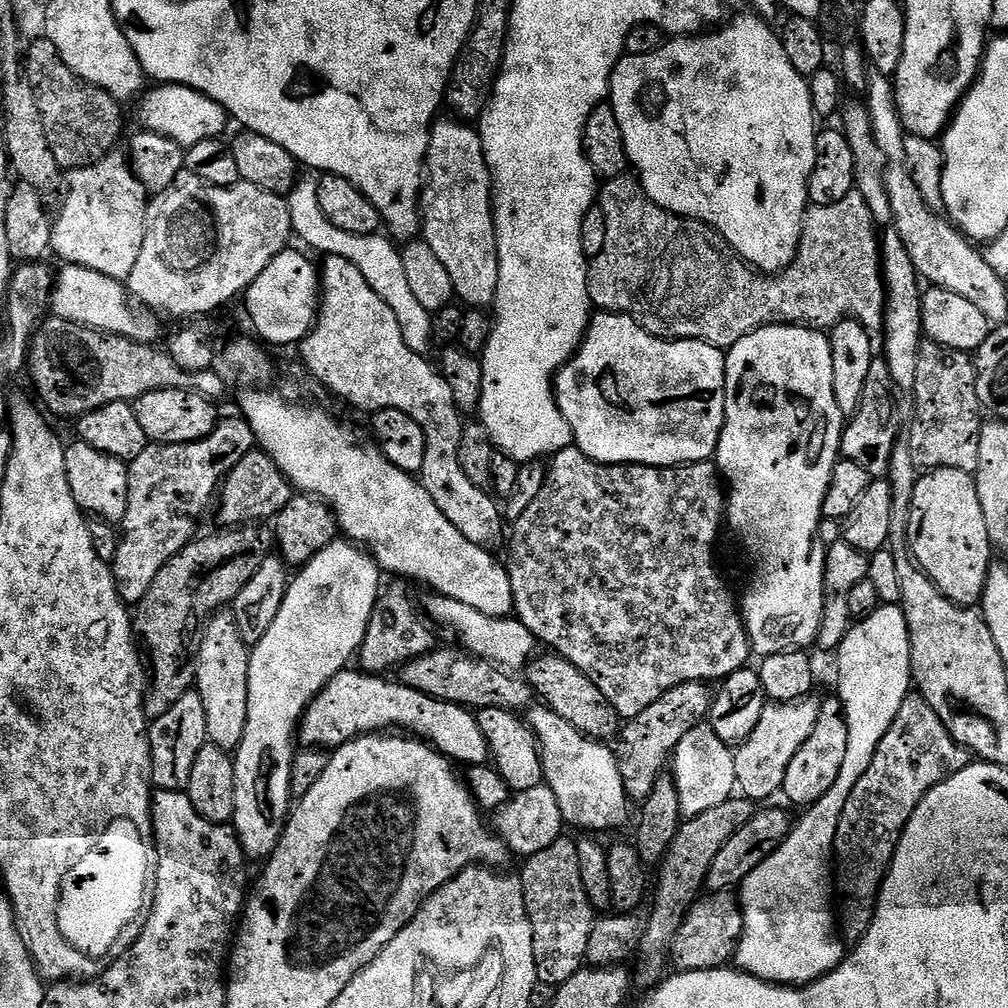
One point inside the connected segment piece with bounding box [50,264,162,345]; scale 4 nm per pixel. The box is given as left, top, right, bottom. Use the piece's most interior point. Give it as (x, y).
(80, 295)

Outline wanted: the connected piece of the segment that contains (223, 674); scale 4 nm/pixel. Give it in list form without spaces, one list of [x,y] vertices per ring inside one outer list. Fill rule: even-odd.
[[[231,611],[217,612],[208,621],[200,638],[200,652],[196,655],[194,691],[202,698],[202,706],[206,706],[206,730],[209,741],[230,754],[235,753],[246,734],[250,698],[249,655],[249,645],[242,642]]]

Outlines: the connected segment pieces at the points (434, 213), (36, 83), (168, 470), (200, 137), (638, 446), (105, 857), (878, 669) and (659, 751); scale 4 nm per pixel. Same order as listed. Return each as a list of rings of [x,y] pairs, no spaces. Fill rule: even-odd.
[[[437,119],[428,134],[426,179],[420,193],[422,239],[434,250],[434,258],[450,273],[455,299],[469,309],[484,310],[495,305],[498,290],[492,175],[486,166],[479,131],[471,123],[451,119]]]
[[[39,38],[26,48],[26,71],[32,89],[35,89],[38,108],[50,149],[58,166],[63,170],[85,168],[98,161],[117,147],[124,132],[124,112],[121,101],[106,90],[87,84],[58,54],[54,42]]]
[[[221,419],[216,429],[206,438],[185,444],[149,443],[148,447],[142,450],[142,454],[138,454],[138,458],[128,464],[130,482],[128,505],[126,514],[118,525],[120,537],[118,550],[110,561],[116,589],[125,604],[129,606],[140,604],[142,598],[146,598],[146,590],[150,590],[154,578],[158,578],[158,570],[162,570],[162,566],[166,566],[166,562],[170,562],[174,554],[178,554],[187,544],[192,543],[197,535],[196,523],[203,518],[208,503],[211,500],[213,503],[224,477],[228,476],[230,470],[234,470],[234,466],[238,466],[238,462],[242,462],[242,458],[246,458],[246,454],[253,452],[256,447],[256,436],[247,420]]]
[[[161,83],[152,87],[149,87],[138,100],[140,120],[144,123],[141,125],[147,131],[162,134],[181,144],[185,150],[198,142],[214,140],[225,135],[224,127],[230,124],[230,117],[228,111],[218,102],[214,102],[202,92],[185,88],[183,84]]]
[[[597,311],[589,319],[588,330],[584,334],[576,353],[569,358],[568,363],[556,373],[554,377],[554,391],[556,404],[560,408],[562,418],[570,426],[574,437],[575,447],[582,454],[586,454],[592,460],[600,464],[645,464],[655,468],[675,468],[686,464],[697,464],[703,460],[712,460],[716,454],[716,447],[722,434],[724,425],[724,407],[726,406],[726,352],[723,348],[715,348],[701,340],[662,340],[658,336],[652,336],[631,316],[625,316],[619,312]]]
[[[115,819],[99,833],[93,848],[63,876],[56,911],[59,932],[83,957],[104,957],[122,932],[143,913],[152,854],[142,832],[141,825],[129,819]]]
[[[881,603],[865,620],[857,620],[849,628],[842,646],[835,653],[837,682],[835,691],[840,697],[846,714],[846,759],[834,786],[818,798],[816,804],[788,833],[787,838],[777,846],[776,851],[765,856],[753,872],[739,885],[738,899],[744,910],[744,932],[736,947],[734,964],[743,975],[754,976],[765,984],[781,986],[803,986],[815,984],[820,977],[828,976],[835,968],[841,967],[846,959],[845,941],[838,931],[838,920],[834,915],[834,838],[838,822],[842,818],[842,806],[850,798],[850,790],[858,786],[858,778],[870,770],[878,742],[886,738],[886,730],[898,718],[902,702],[913,691],[912,663],[910,662],[910,630],[906,626],[906,614],[899,603]]]
[[[704,682],[674,686],[674,690],[662,694],[662,698],[654,702],[654,706],[646,706],[642,714],[621,727],[614,751],[618,770],[633,801],[643,802],[648,799],[648,795],[654,790],[654,782],[665,773],[666,765],[671,761],[678,742],[682,742],[682,738],[690,734],[694,726],[705,723],[714,699],[713,693],[708,693],[708,688],[709,685]]]

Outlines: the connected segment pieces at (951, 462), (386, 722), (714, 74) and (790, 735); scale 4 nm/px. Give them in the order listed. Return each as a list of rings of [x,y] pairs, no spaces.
[[[921,343],[918,358],[918,374],[914,378],[911,395],[916,396],[916,421],[912,433],[906,437],[910,458],[921,472],[933,472],[935,468],[949,468],[975,473],[978,470],[978,442],[982,427],[982,409],[976,389],[976,362],[967,352],[959,352],[941,344]]]
[[[345,670],[338,673],[308,704],[308,709],[304,711],[304,717],[300,719],[298,725],[298,740],[299,743],[301,740],[304,748],[335,750],[360,736],[380,734],[385,730],[403,730],[431,744],[437,752],[441,752],[457,765],[471,766],[489,763],[488,743],[478,726],[476,716],[469,709],[463,708],[461,704],[447,704],[445,700],[436,700],[418,690],[408,688],[395,679],[384,680],[388,678],[380,674],[369,674],[363,670],[352,671]]]
[[[759,14],[751,15],[736,16],[723,26],[705,31],[703,34],[665,39],[660,47],[650,54],[621,56],[616,69],[612,71],[610,103],[614,114],[618,114],[618,126],[622,126],[622,138],[626,142],[628,162],[644,188],[644,195],[658,206],[665,208],[667,212],[708,224],[757,272],[775,274],[783,272],[790,266],[800,245],[804,213],[810,207],[808,183],[810,174],[814,170],[818,117],[812,108],[808,80],[802,74],[798,74],[794,66],[790,66],[790,58],[786,58],[786,50],[782,46],[777,29],[772,29],[768,25],[771,23],[765,17]]]
[[[815,695],[805,696],[803,700],[791,700],[785,704],[765,703],[762,718],[758,718],[758,726],[754,726],[754,734],[750,734],[750,738],[740,743],[734,752],[736,786],[743,799],[768,802],[775,792],[777,795],[783,789],[786,766],[790,766],[790,758],[794,758],[798,750],[802,750],[802,742],[810,738],[814,722],[818,722],[819,709],[820,700]]]

